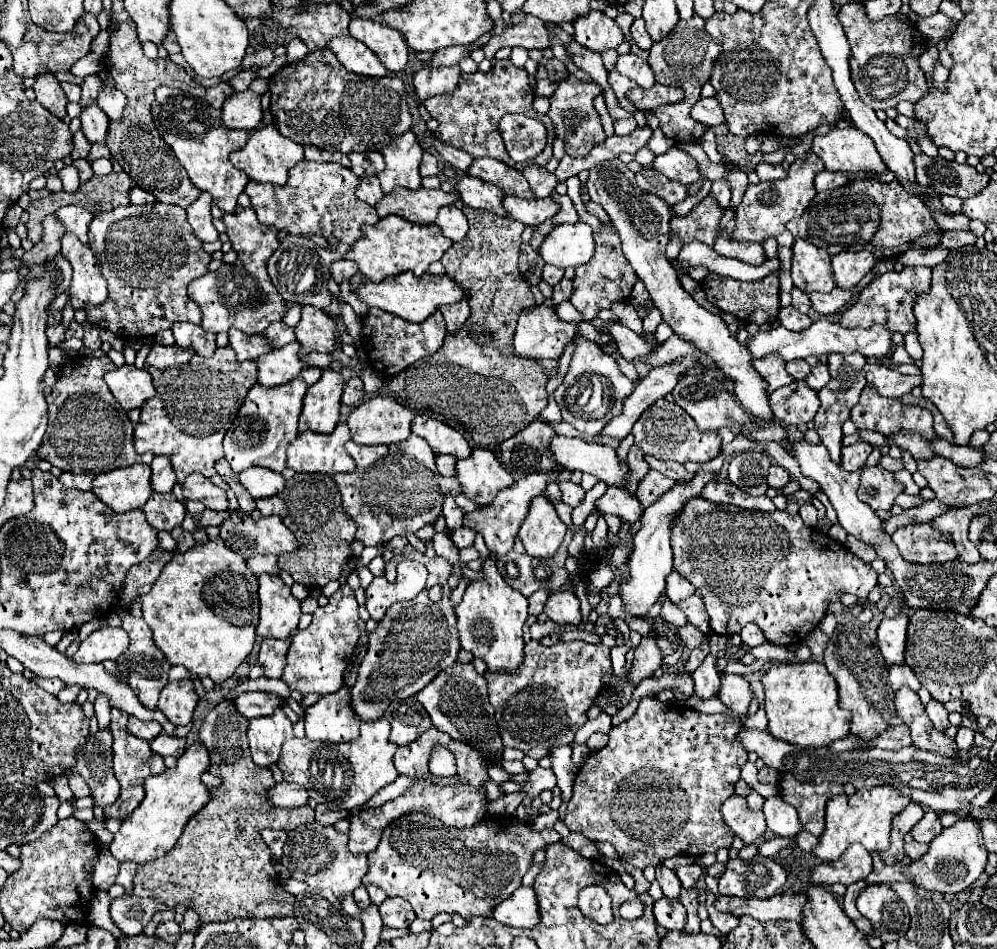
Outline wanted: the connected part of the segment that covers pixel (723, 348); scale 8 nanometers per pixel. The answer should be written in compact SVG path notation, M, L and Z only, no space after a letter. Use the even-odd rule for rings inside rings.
M618 158L594 166L590 170L590 178L586 182L586 188L588 188L590 200L600 204L608 212L612 224L618 228L618 234L622 240L622 250L624 250L630 266L638 274L638 278L646 284L646 290L648 290L654 306L660 308L662 320L666 320L678 336L694 342L702 352L710 354L716 360L716 364L722 368L722 372L726 372L728 376L734 378L734 386L736 386L734 394L740 400L744 410L748 410L750 414L754 414L756 418L760 418L764 422L772 420L772 410L768 406L766 382L752 366L750 352L746 350L746 346L742 346L734 338L734 334L730 334L730 330L726 328L726 324L720 316L698 306L696 300L682 288L682 284L678 284L678 274L674 272L672 264L664 256L664 250L668 244L668 234L670 234L670 226L668 226L670 208L668 208L668 204L662 198L650 196L648 192L640 190L634 182L634 172L630 172L626 168L626 164L620 162Z

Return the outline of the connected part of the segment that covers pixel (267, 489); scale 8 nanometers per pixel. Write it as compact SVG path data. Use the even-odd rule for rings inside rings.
M254 466L254 468L240 472L238 478L240 478L242 486L252 494L254 500L274 496L274 494L282 492L282 488L286 484L282 474L268 470L268 468L260 468L260 466Z

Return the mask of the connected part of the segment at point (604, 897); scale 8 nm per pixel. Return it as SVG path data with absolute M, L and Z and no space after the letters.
M588 886L582 888L578 908L582 910L584 916L598 924L608 924L612 922L612 906L610 906L610 896L604 892L600 886Z

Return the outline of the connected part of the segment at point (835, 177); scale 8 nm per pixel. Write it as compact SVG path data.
M828 170L820 172L820 174L816 176L816 180L814 180L814 184L816 184L816 192L834 190L834 188L840 188L840 186L844 186L846 182L848 182L848 178L846 178L846 176L838 174L838 172L828 172Z

